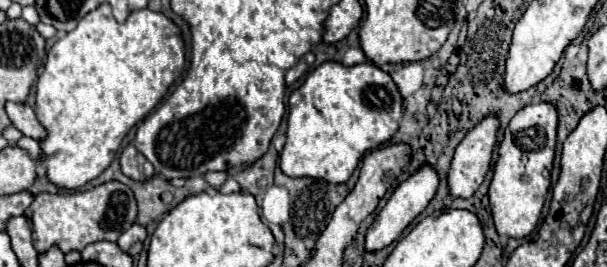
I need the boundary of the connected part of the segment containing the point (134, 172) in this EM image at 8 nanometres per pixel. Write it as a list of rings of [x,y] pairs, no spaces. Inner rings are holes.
[[[128,144],[122,154],[120,154],[120,168],[122,172],[132,178],[132,180],[138,180],[138,182],[144,182],[144,180],[150,180],[156,172],[152,168],[152,164],[132,146]]]

